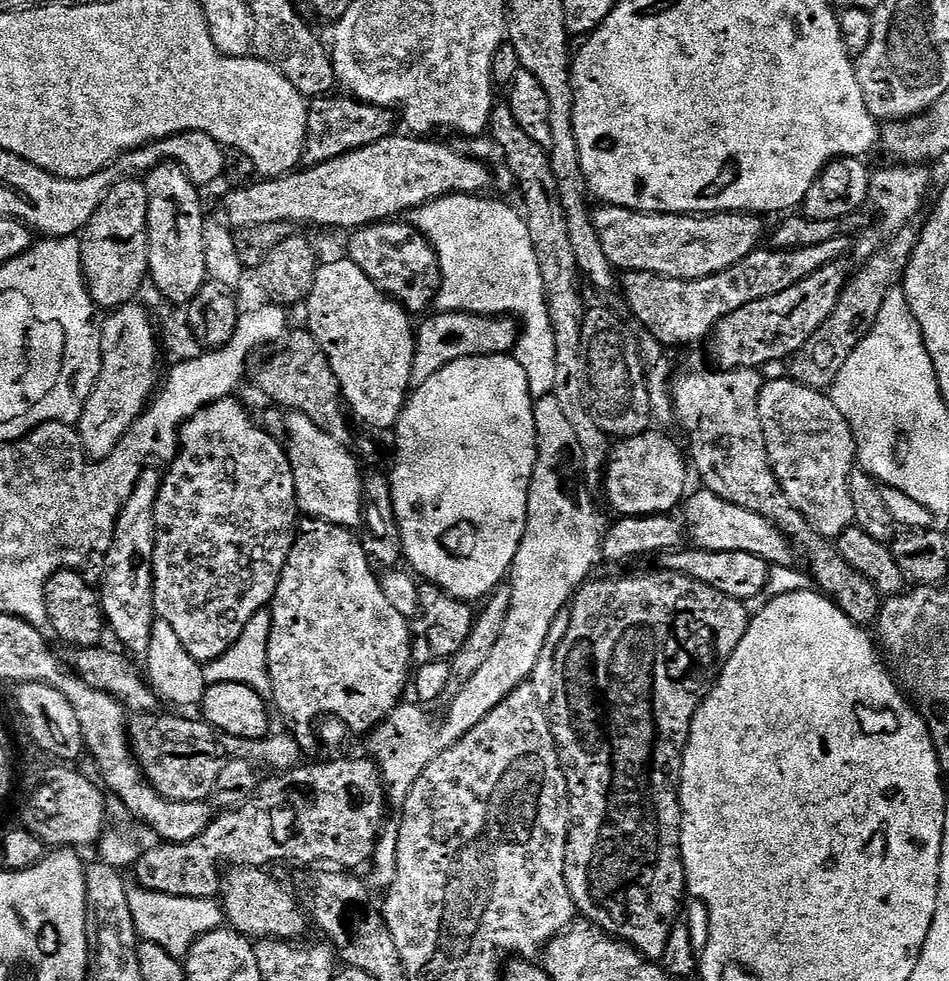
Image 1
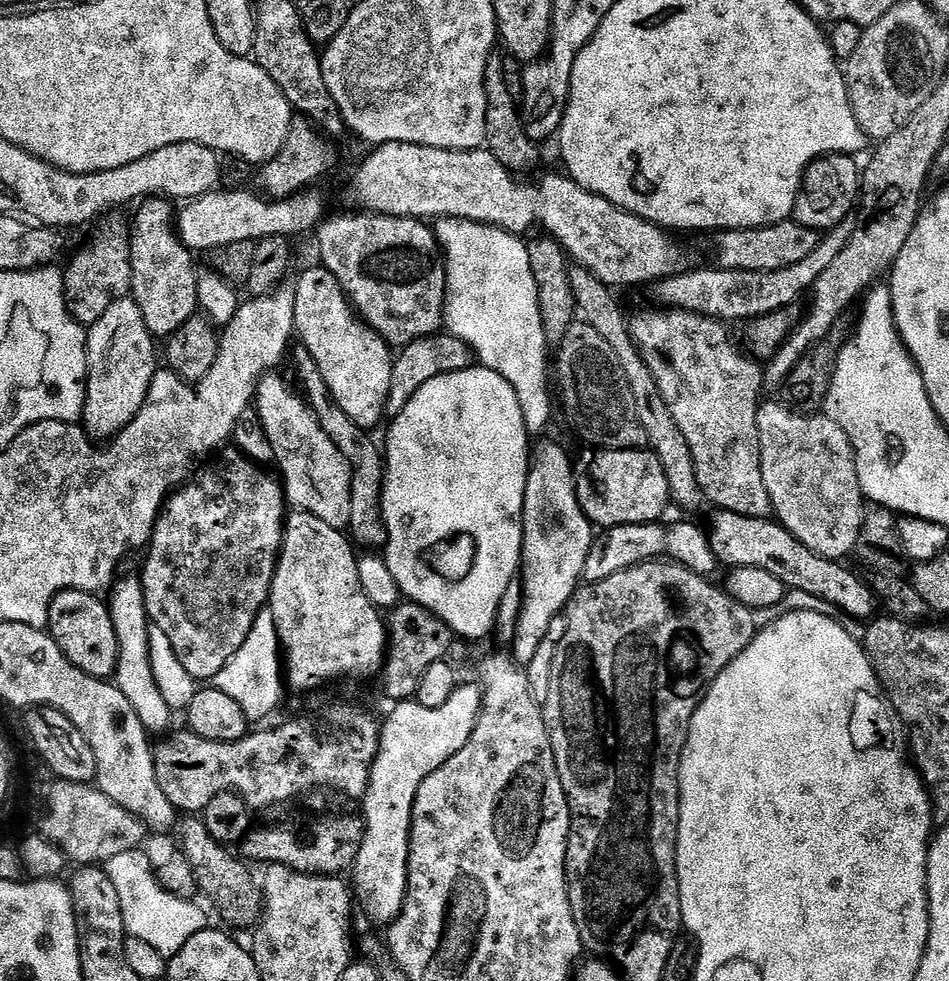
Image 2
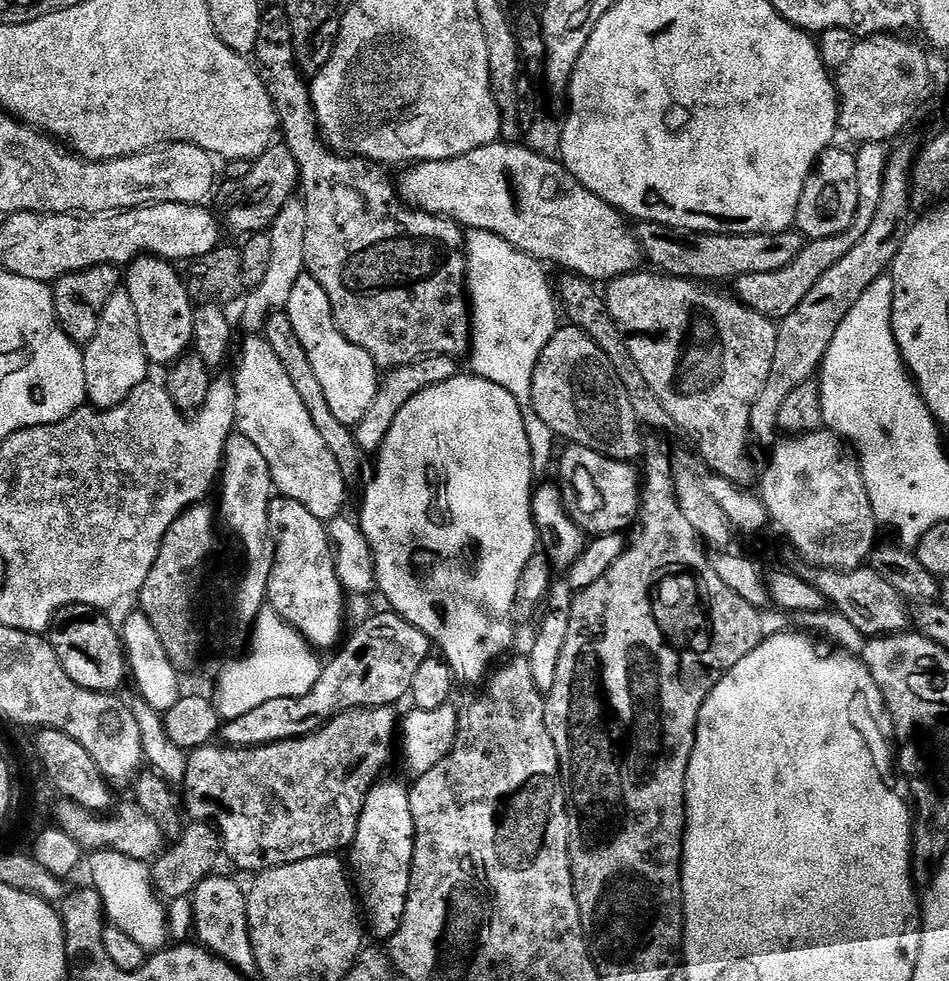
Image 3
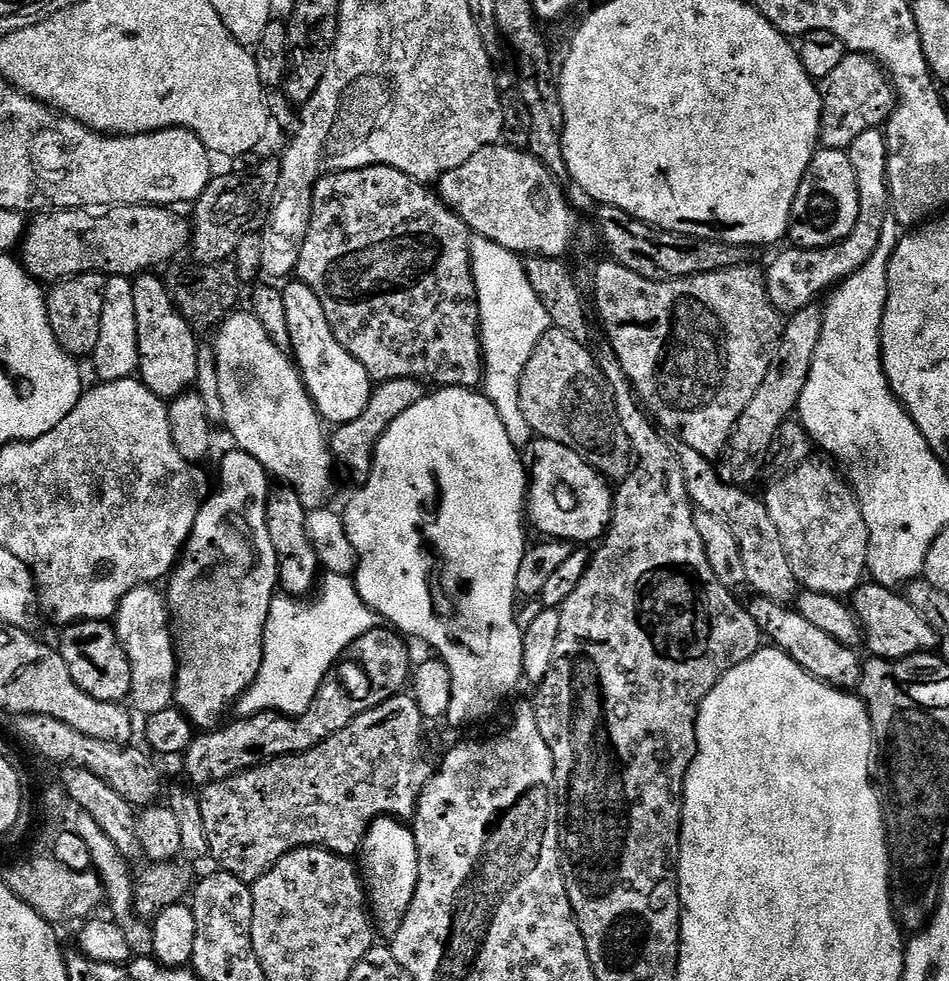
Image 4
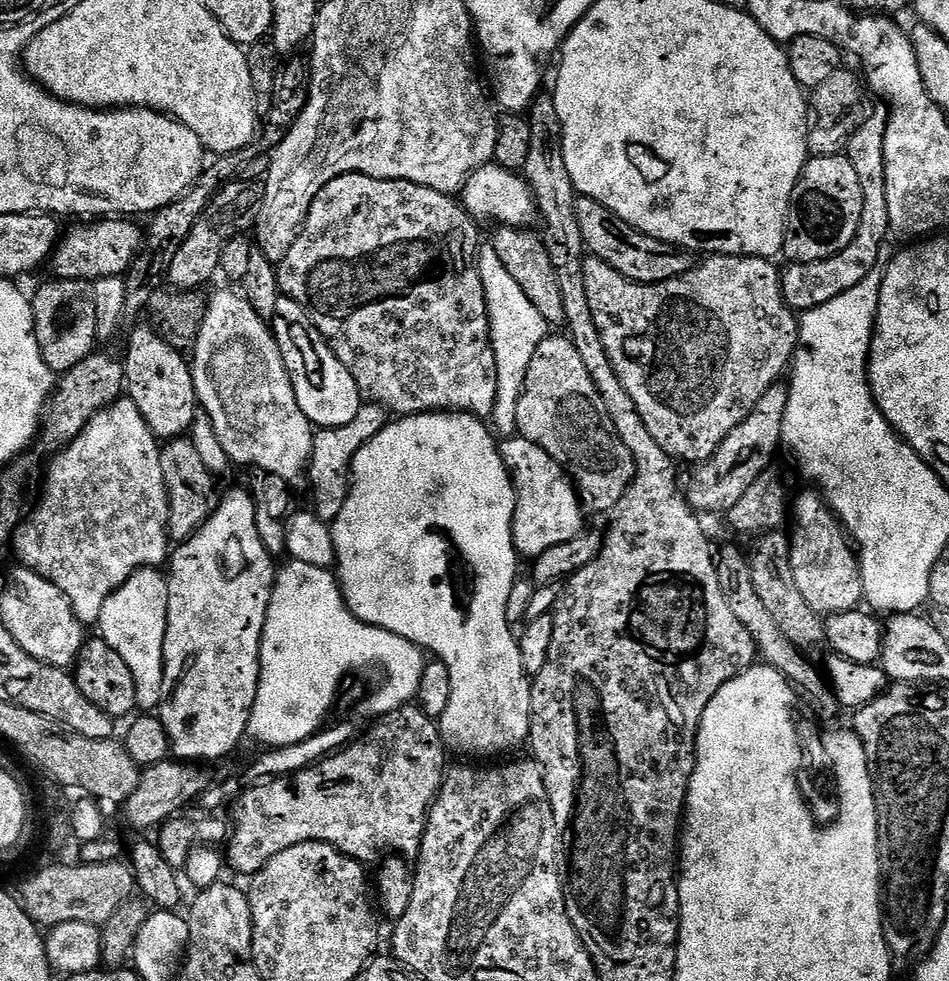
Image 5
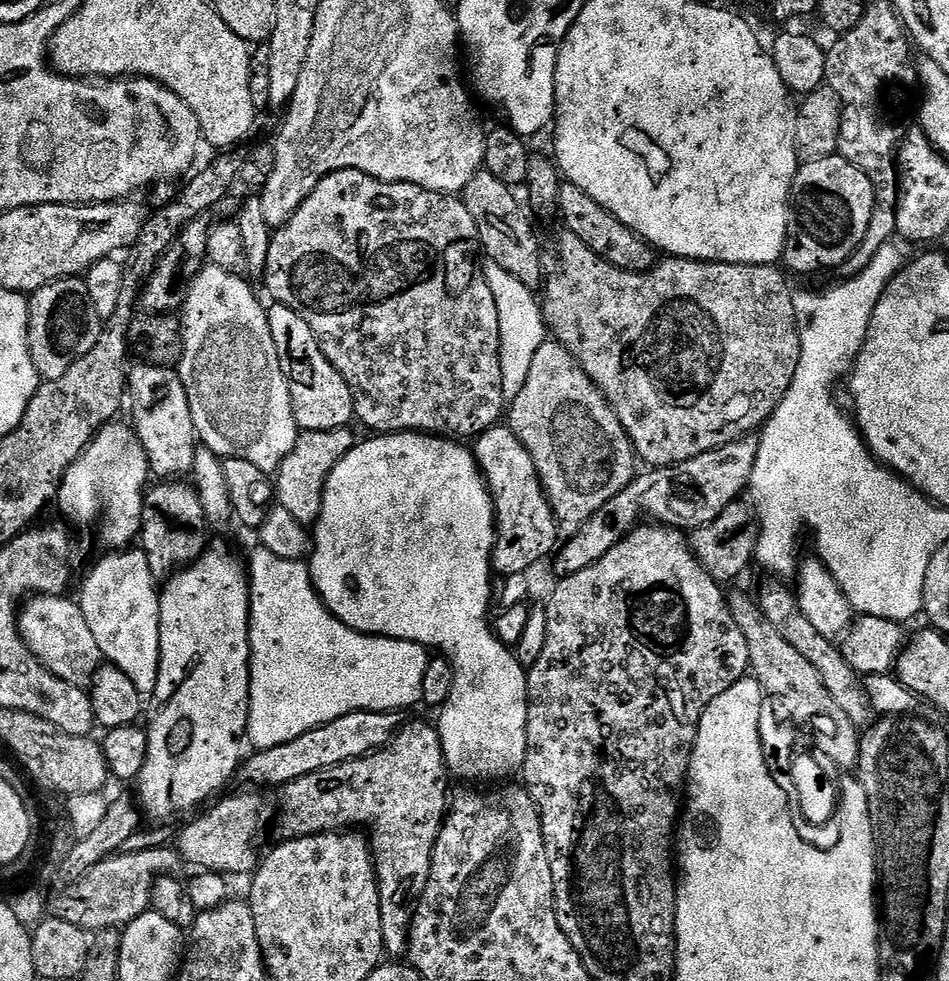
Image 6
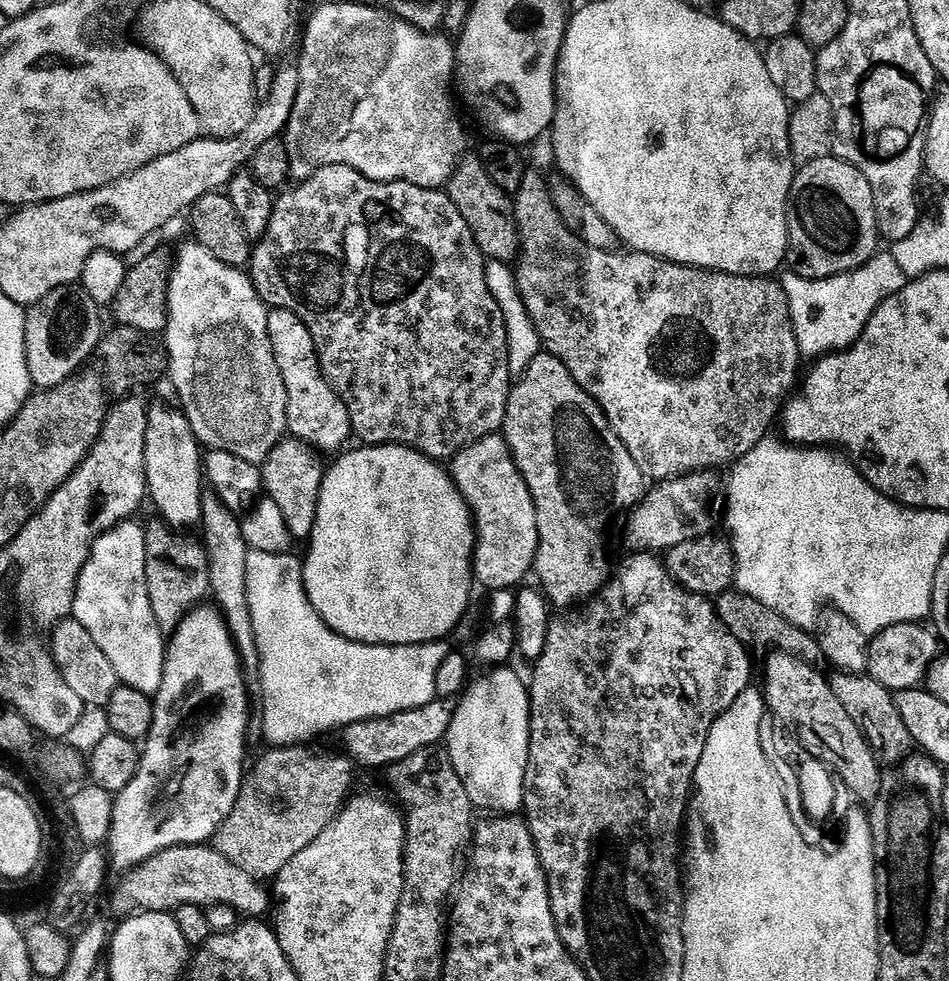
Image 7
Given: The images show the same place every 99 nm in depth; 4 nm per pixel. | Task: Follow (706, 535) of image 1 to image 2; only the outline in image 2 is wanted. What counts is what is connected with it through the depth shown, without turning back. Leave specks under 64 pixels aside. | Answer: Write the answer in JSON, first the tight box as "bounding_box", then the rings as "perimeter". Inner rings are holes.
{"bounding_box":[710,510,878,620],"perimeter":[[[723,510],[715,514],[710,539],[712,549],[723,565],[726,563],[732,568],[758,566],[762,570],[770,570],[770,574],[777,576],[789,589],[797,588],[816,600],[825,600],[856,620],[868,620],[875,614],[878,597],[871,583],[867,579],[864,581],[858,573],[851,572],[847,563],[814,554],[814,550],[794,538],[794,534],[786,531],[775,519],[750,518]]]}

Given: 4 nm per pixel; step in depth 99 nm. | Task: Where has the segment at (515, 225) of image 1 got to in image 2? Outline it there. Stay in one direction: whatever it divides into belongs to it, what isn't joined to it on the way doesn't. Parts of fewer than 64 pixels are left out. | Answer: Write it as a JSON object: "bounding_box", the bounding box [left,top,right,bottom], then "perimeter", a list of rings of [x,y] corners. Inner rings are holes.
{"bounding_box":[434,216,552,434],"perimeter":[[[445,216],[437,219],[434,224],[434,231],[436,237],[440,240],[440,245],[444,250],[448,265],[448,302],[444,305],[444,318],[447,331],[451,335],[459,337],[460,340],[465,340],[467,344],[472,345],[473,349],[475,349],[475,359],[483,367],[502,374],[514,386],[520,405],[522,406],[524,421],[526,422],[529,433],[536,434],[536,432],[542,431],[552,420],[552,392],[548,389],[548,343],[550,343],[550,337],[548,331],[544,328],[544,319],[542,318],[540,298],[538,296],[538,282],[534,280],[534,270],[530,268],[528,244],[525,241],[520,241],[523,239],[517,233],[495,228],[493,224],[479,224],[473,220],[463,220],[462,218],[454,218],[453,216]]]}

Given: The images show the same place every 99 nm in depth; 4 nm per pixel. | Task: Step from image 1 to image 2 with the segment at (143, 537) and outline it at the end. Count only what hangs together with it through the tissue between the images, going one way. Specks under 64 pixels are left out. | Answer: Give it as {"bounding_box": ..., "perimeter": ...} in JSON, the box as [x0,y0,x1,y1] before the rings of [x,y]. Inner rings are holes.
{"bounding_box":[107,575,174,734],"perimeter":[[[121,575],[113,583],[110,589],[112,600],[107,601],[108,608],[112,612],[114,634],[118,634],[120,651],[114,683],[122,690],[122,694],[126,694],[130,706],[134,706],[134,714],[142,718],[142,726],[149,734],[164,731],[167,733],[173,727],[171,724],[174,709],[168,705],[166,698],[162,698],[162,690],[158,690],[158,682],[154,682],[154,670],[150,666],[150,634],[148,633],[150,621],[146,610],[144,582],[139,575],[123,576]]]}

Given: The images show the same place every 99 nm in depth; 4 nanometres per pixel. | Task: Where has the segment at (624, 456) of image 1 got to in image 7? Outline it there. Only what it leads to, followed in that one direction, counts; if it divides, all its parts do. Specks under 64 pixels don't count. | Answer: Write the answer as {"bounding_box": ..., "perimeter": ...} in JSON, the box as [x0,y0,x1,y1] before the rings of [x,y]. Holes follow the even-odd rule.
{"bounding_box":[450,434,540,592],"perimeter":[[[500,434],[482,438],[454,457],[450,475],[474,517],[476,550],[472,570],[475,583],[492,592],[515,589],[515,584],[533,571],[540,535],[534,498],[520,477],[510,446]]]}

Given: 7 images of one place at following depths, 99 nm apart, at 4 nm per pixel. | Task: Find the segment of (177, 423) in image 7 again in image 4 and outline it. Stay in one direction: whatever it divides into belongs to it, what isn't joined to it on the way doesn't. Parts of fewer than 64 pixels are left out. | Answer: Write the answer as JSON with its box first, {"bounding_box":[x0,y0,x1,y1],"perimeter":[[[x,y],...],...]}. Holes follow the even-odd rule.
{"bounding_box":[132,274,201,402],"perimeter":[[[141,274],[132,280],[132,285],[134,319],[138,322],[138,379],[161,400],[171,402],[195,385],[201,345],[196,344],[193,325],[180,313],[159,275]]]}

